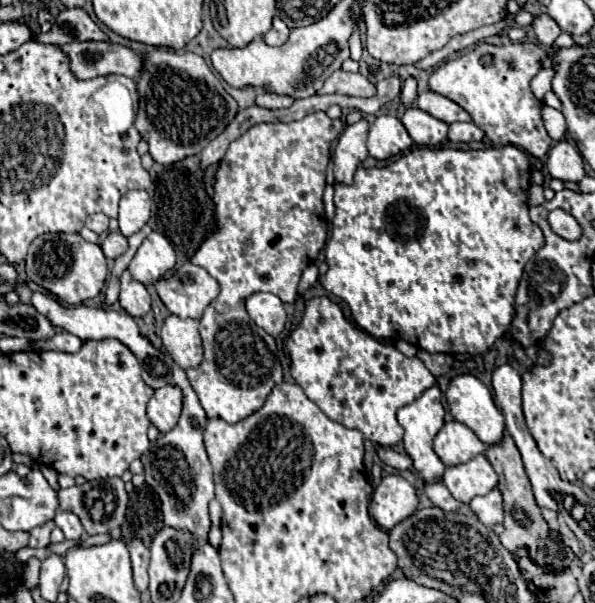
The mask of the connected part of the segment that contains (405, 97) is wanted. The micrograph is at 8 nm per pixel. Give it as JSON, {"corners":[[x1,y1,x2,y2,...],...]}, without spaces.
{"corners":[[409,77,403,82,400,96,406,108,410,107,417,98,417,82,413,77]]}

